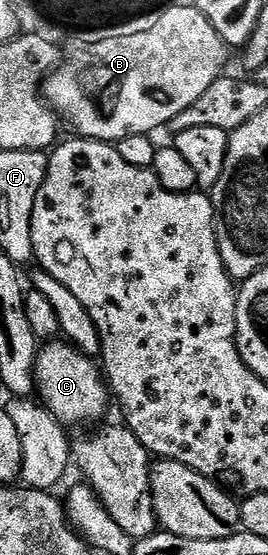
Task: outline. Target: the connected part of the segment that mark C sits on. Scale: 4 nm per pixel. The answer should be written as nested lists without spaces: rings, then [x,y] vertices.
[[[58,339],[43,344],[34,364],[34,384],[37,396],[42,396],[41,404],[67,426],[78,425],[81,421],[103,420],[101,417],[106,413],[108,398],[107,382],[99,366],[86,354],[79,353],[73,345]]]

